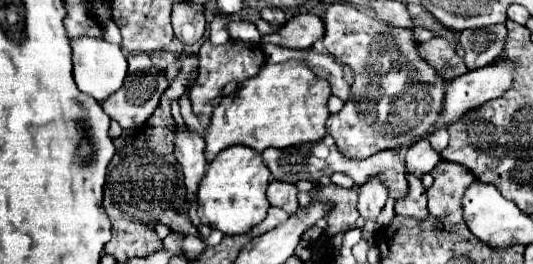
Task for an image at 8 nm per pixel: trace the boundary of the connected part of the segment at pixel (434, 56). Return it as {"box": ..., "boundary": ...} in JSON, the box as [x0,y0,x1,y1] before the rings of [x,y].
{"box":[419,38,467,80],"boundary":[[[433,38],[429,42],[421,42],[419,52],[447,80],[453,80],[467,72],[463,58],[457,54],[457,50],[445,38]]]}

